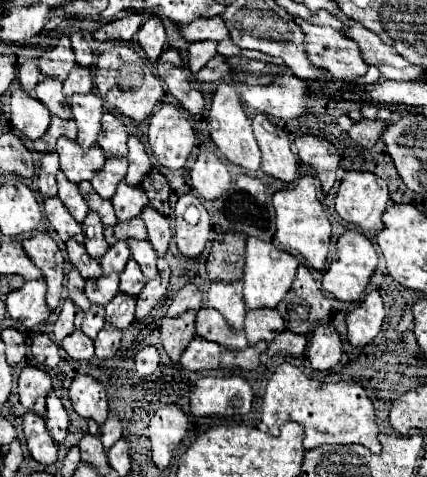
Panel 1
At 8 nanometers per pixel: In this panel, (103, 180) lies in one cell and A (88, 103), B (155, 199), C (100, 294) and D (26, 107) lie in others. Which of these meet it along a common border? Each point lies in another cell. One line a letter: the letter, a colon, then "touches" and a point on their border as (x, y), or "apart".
A: apart
B: apart
C: apart
D: apart

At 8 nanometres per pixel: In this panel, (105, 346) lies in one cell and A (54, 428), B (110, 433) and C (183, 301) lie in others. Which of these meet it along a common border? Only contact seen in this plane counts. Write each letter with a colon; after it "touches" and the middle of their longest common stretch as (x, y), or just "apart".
A: apart
B: apart
C: apart

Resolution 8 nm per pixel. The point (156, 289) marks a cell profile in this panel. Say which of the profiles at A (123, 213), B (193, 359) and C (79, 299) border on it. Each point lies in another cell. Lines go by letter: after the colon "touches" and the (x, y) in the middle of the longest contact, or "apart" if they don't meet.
A: apart
B: apart
C: apart

